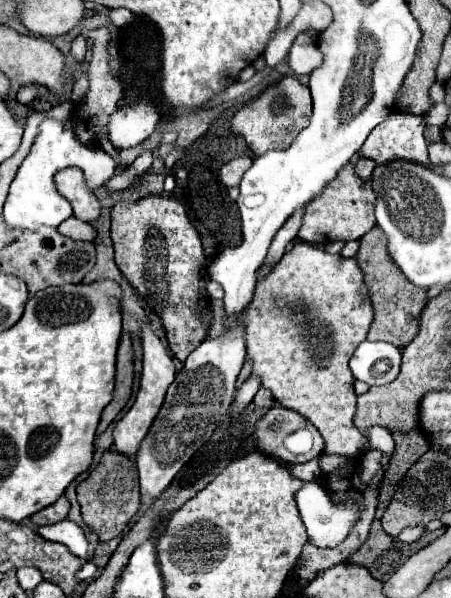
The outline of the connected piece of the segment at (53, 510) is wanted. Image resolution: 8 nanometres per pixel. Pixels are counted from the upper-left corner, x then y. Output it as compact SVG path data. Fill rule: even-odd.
M60 496L54 504L50 504L48 508L36 512L30 516L30 520L36 524L36 526L46 526L46 524L56 524L60 520L64 520L68 516L68 510L70 510L70 504L64 496Z

